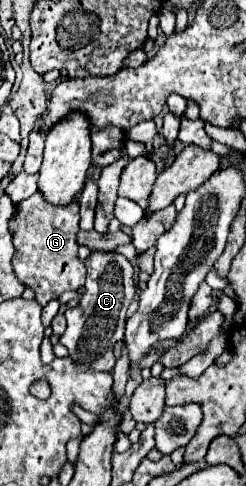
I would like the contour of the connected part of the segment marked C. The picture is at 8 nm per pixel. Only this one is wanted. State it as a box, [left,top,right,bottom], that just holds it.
[59,251,135,371]

